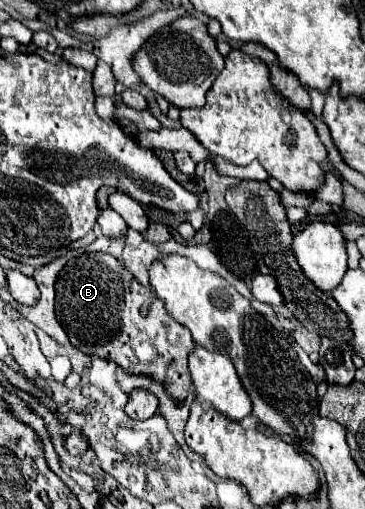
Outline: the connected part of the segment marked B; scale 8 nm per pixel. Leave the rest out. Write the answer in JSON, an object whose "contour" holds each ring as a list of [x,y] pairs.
{"contour":[[[84,252],[84,254],[80,254],[78,258],[72,258],[72,260],[58,272],[58,282],[56,282],[56,318],[58,318],[60,326],[66,330],[70,342],[72,342],[80,352],[92,354],[92,356],[102,356],[102,358],[108,358],[108,360],[114,360],[114,362],[116,362],[122,370],[126,370],[126,372],[150,374],[152,378],[158,378],[158,380],[166,386],[168,394],[174,396],[174,398],[178,398],[178,400],[186,398],[186,394],[192,390],[192,380],[190,380],[190,372],[188,372],[188,354],[194,350],[194,340],[192,340],[190,332],[188,332],[184,326],[180,326],[178,322],[174,322],[174,320],[166,314],[162,300],[158,300],[156,294],[154,294],[150,288],[140,286],[140,284],[130,276],[130,272],[128,272],[114,256],[104,254],[104,252]]]}

